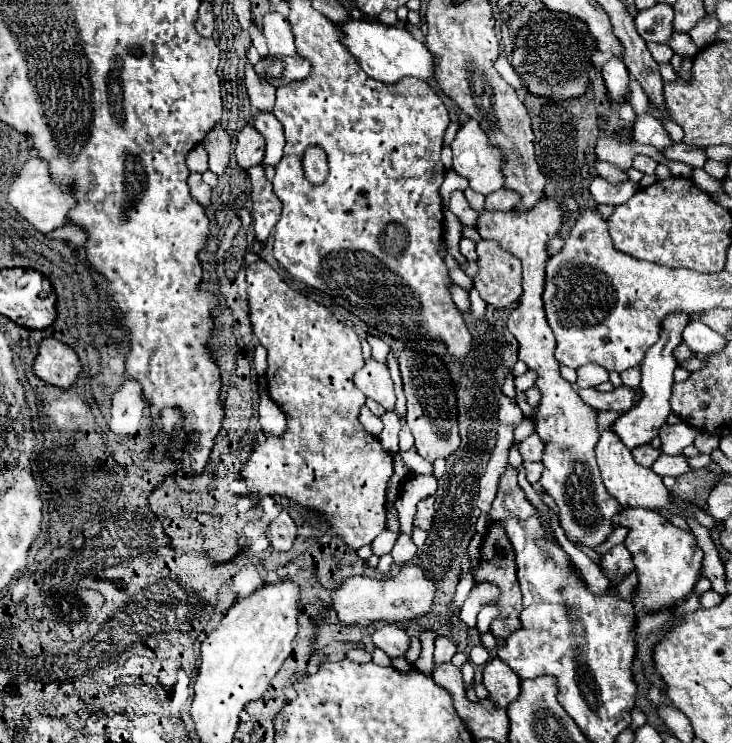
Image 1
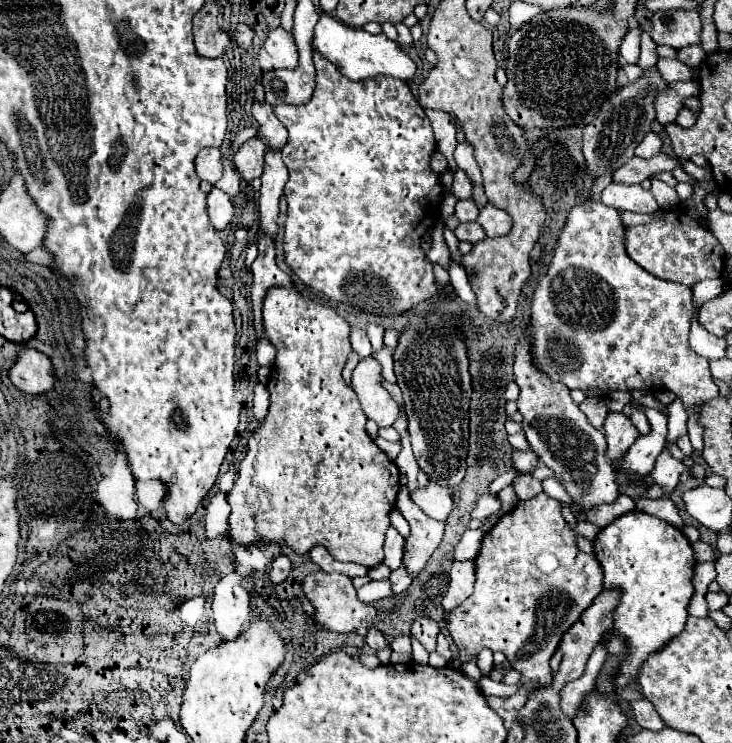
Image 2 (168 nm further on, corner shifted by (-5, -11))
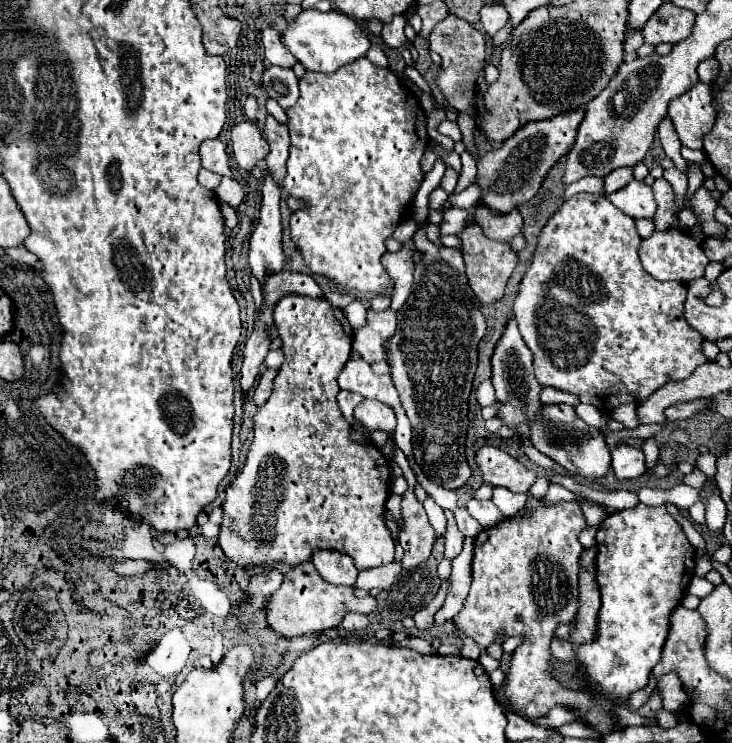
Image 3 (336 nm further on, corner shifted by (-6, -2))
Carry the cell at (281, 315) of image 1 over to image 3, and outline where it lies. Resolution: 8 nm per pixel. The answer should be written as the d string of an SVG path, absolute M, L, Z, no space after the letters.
M286 296L284 300L280 300L274 308L274 324L278 326L280 332L280 340L282 340L282 350L286 354L286 360L274 380L274 390L272 396L268 398L268 402L258 408L256 416L254 416L254 442L250 446L250 454L244 462L242 472L234 478L234 482L226 488L226 500L222 504L222 526L220 526L220 548L224 550L224 554L236 562L240 568L244 570L254 570L254 568L266 568L274 562L284 562L288 566L298 566L304 562L312 560L312 554L316 550L338 550L342 554L348 554L354 560L354 566L358 570L368 570L368 568L376 568L376 566L384 566L388 562L394 560L394 542L392 538L388 538L388 528L384 526L384 504L388 500L388 490L390 490L390 460L376 448L376 446L356 446L348 434L352 430L352 426L342 418L342 412L338 408L336 396L340 392L340 388L336 386L336 378L340 374L340 370L344 368L344 362L348 362L350 354L352 354L352 328L344 316L342 310L332 308L330 302L326 298L310 298L310 296Z

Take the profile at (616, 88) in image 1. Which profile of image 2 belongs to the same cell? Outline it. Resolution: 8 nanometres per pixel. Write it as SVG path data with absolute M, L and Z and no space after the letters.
M633 27L625 33L623 37L623 43L619 47L619 55L627 61L627 63L637 63L639 59L639 35L641 35L641 29L639 27Z

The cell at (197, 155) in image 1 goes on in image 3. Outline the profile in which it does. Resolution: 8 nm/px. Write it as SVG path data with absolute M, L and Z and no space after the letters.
M220 138L204 140L200 144L200 160L202 160L202 168L206 168L210 172L216 172L220 176L234 178L234 174L230 170L230 164L228 164L228 156L226 156L224 144L222 144Z

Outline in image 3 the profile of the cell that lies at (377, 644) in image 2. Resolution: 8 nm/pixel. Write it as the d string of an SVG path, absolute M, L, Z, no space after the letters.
M348 612L344 616L344 620L340 622L340 626L344 630L362 630L362 628L366 628L366 616L364 614L356 614L356 612Z

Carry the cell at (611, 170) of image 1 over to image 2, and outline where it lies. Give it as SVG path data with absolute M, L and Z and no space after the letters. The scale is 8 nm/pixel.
M615 181L603 189L601 203L615 207L619 211L635 211L635 213L655 213L659 209L651 191L645 191L641 185L625 185Z

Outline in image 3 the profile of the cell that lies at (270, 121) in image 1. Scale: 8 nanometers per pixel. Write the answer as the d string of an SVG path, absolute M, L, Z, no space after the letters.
M268 176L262 188L262 208L256 230L250 238L250 268L264 286L264 278L284 270L282 224L280 224L280 186Z

